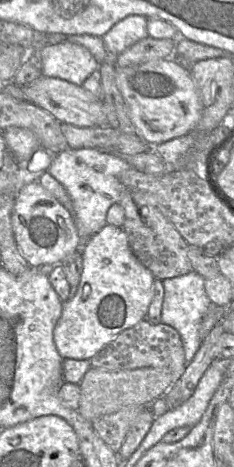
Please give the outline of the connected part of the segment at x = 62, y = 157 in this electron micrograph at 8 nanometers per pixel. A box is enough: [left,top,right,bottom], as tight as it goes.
[47,148,130,243]

